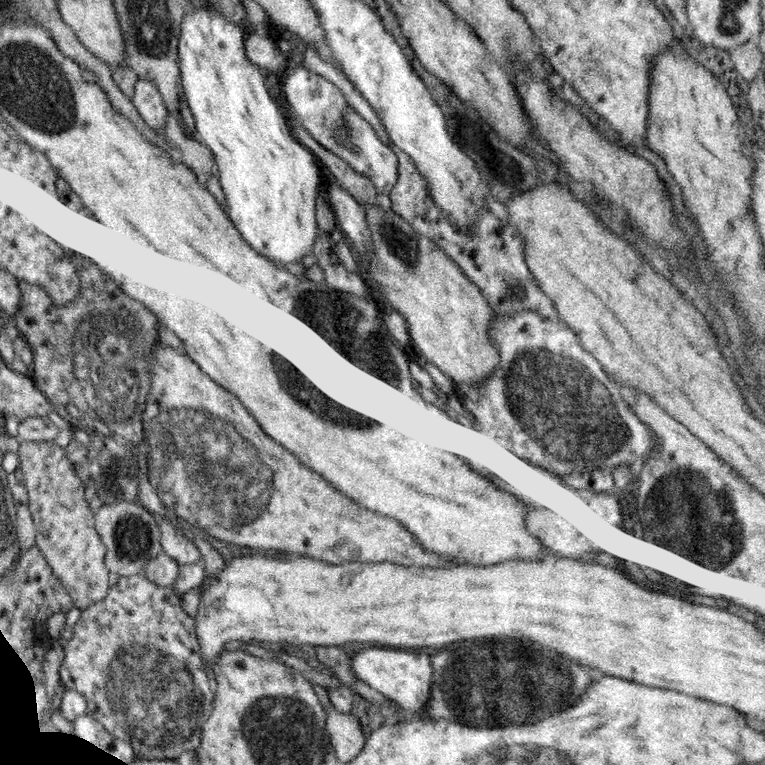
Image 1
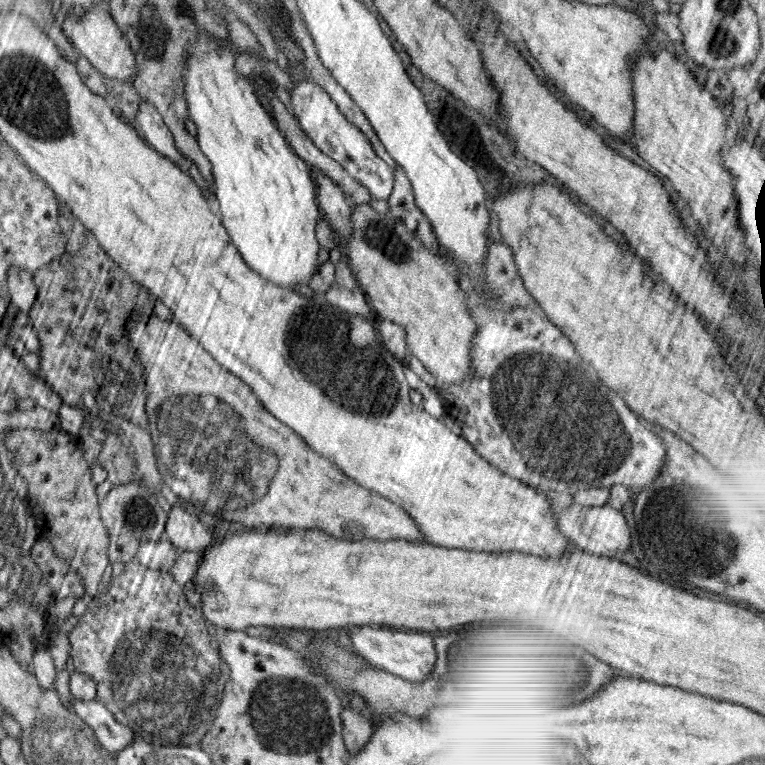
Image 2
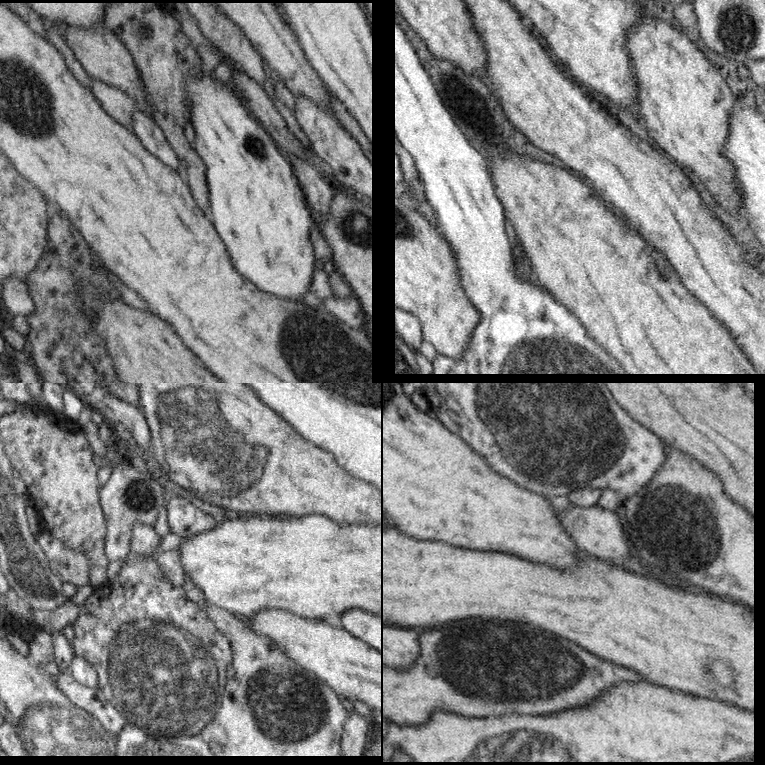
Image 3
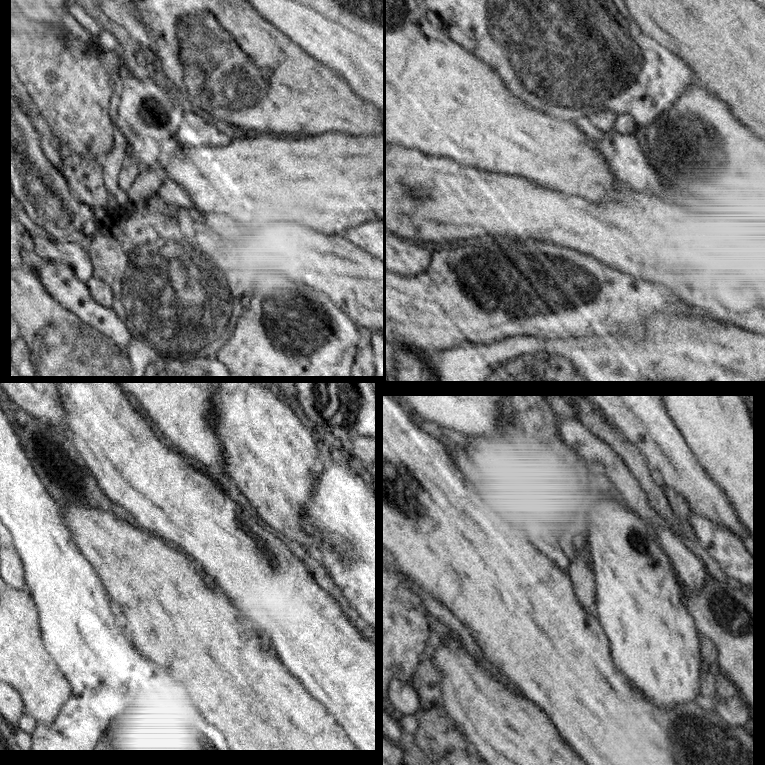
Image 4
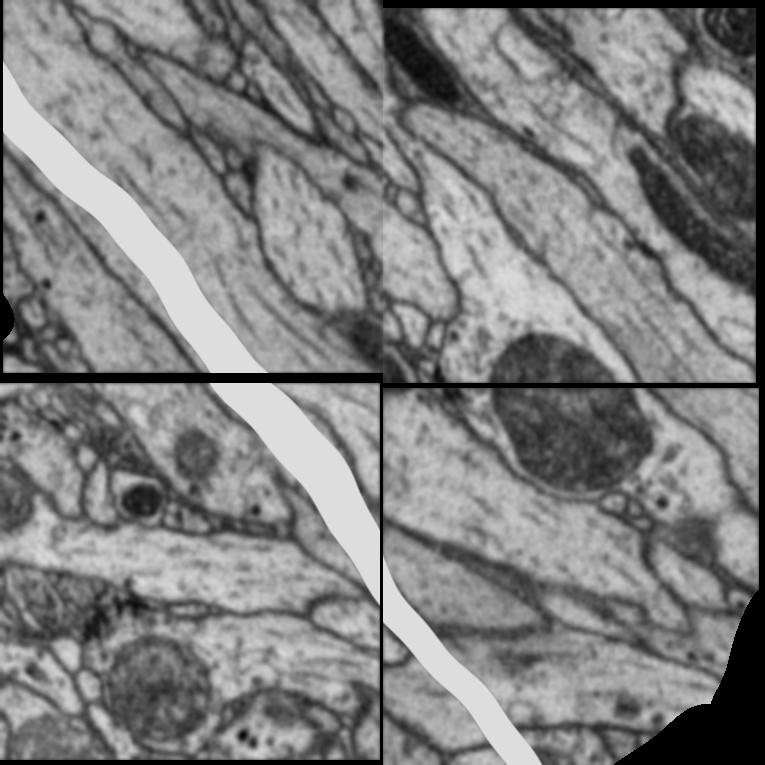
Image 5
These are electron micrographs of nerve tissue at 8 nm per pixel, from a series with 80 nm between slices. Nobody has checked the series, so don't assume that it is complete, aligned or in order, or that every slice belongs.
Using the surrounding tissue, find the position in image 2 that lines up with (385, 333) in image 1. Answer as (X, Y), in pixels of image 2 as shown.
(378, 346)

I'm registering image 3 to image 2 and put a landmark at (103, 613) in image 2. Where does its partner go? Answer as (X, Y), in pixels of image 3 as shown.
(101, 603)

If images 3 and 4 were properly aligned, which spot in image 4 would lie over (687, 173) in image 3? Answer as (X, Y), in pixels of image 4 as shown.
(285, 549)

